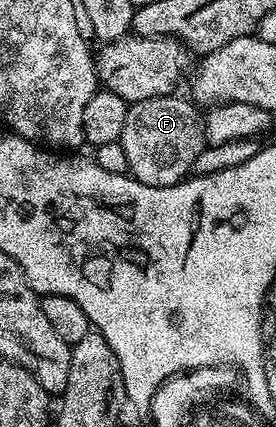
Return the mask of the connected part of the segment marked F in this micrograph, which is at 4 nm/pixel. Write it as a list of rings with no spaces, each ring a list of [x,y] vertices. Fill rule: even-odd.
[[[187,97],[151,98],[141,102],[131,103],[126,112],[126,124],[122,124],[122,152],[126,152],[128,174],[147,186],[173,186],[176,182],[183,182],[189,177],[194,160],[198,160],[198,152],[202,152],[206,145],[204,140],[204,114],[197,103]]]

